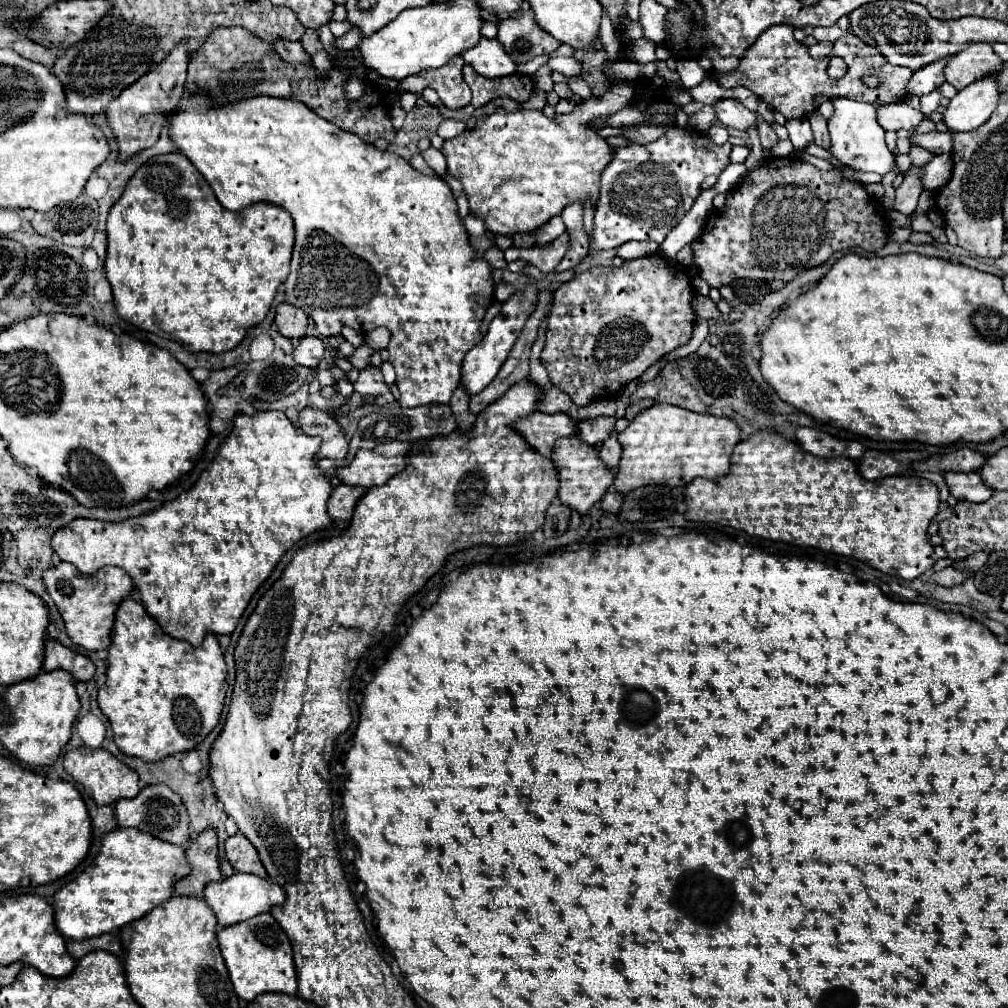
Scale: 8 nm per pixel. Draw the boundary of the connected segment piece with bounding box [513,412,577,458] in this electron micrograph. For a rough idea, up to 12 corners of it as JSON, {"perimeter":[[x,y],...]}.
{"perimeter":[[533,412],[513,430],[545,458],[557,438],[575,434],[567,414]]}

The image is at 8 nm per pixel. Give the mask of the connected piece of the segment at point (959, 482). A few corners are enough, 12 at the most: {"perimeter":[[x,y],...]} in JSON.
{"perimeter":[[945,474],[957,500],[983,502],[987,490],[979,474]]}

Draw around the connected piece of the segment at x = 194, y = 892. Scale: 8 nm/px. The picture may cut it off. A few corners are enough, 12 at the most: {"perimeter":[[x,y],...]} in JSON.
{"perimeter":[[205,830],[187,850],[193,866],[175,884],[175,894],[203,898],[221,882],[217,834]]}

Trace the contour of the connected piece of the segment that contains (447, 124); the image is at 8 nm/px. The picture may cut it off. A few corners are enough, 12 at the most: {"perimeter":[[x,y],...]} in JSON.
{"perimeter":[[443,120],[437,134],[445,140],[465,132],[465,122]]}

